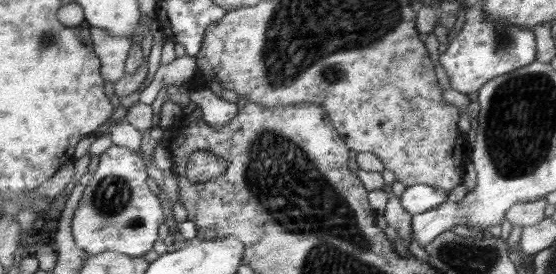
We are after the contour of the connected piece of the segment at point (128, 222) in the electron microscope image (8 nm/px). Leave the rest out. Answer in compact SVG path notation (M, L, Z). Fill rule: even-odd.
M111 145L99 155L99 164L70 225L75 241L90 256L113 251L130 257L143 257L157 242L157 230L165 218L159 197L147 186L147 166L141 152Z

